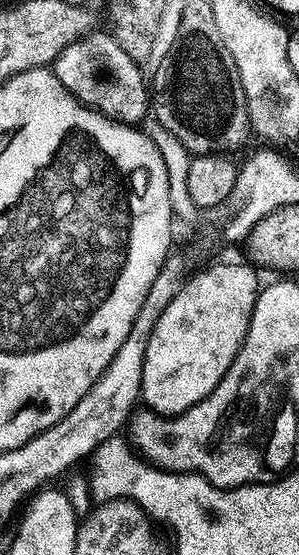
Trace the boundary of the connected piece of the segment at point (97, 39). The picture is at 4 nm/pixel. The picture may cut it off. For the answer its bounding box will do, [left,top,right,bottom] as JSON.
[52,34,152,125]

